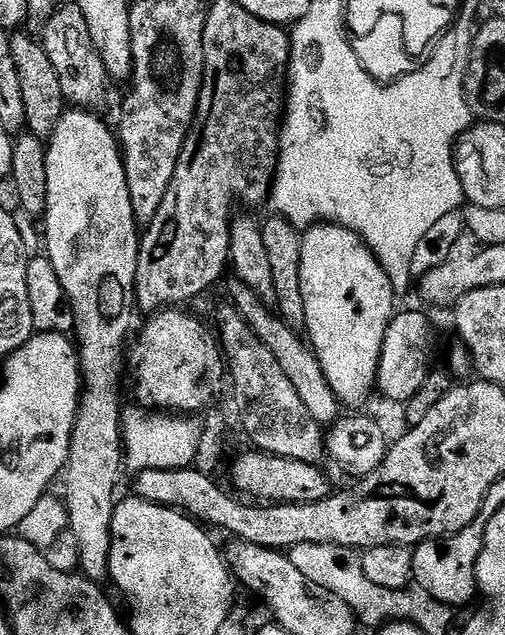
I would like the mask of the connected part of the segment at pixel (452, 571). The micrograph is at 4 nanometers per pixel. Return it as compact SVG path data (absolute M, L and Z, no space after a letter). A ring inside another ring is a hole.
M477 521L464 527L451 537L425 539L415 544L412 551L412 579L425 592L427 598L444 604L449 609L457 609L463 603L473 602L477 594L476 558L484 546L484 523Z

